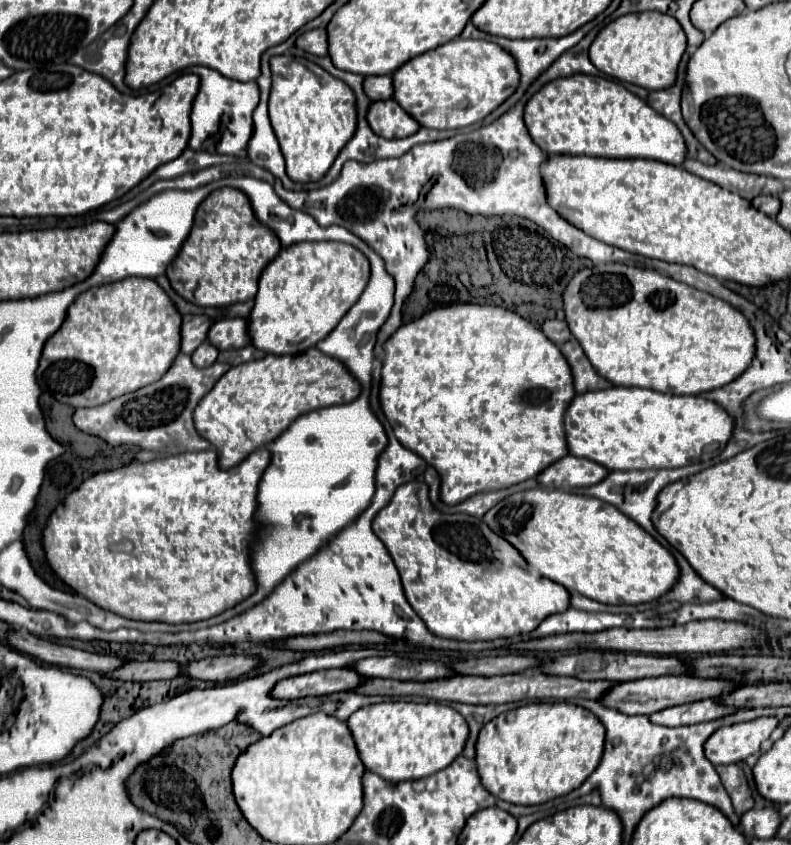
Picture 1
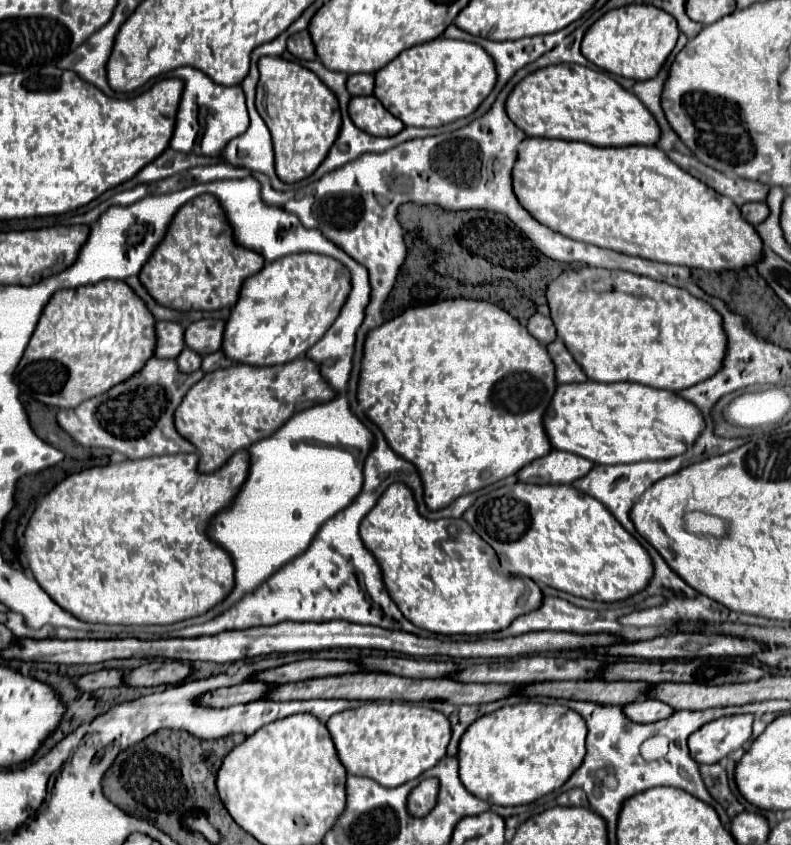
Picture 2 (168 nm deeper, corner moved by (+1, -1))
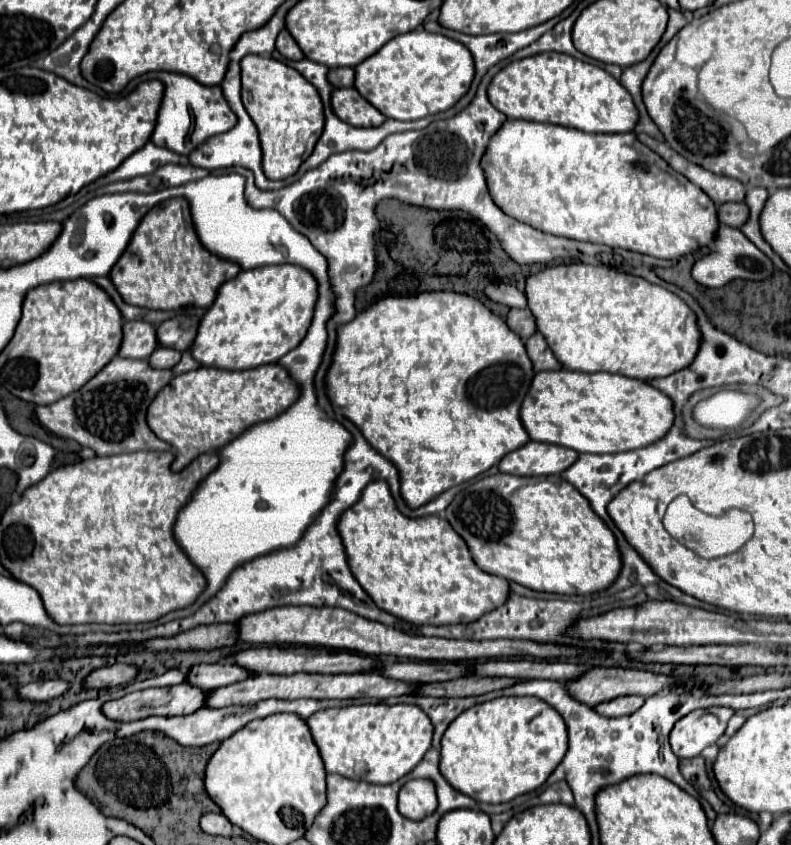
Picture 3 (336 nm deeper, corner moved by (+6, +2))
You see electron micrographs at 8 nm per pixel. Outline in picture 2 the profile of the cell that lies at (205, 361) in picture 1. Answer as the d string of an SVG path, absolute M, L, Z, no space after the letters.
M185 348L183 354L179 356L177 364L179 364L181 372L195 372L201 368L201 354L195 354L195 350Z

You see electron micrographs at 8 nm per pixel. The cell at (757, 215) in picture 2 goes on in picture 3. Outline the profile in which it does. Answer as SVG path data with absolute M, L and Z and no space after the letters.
M722 203L718 205L718 219L728 227L742 227L748 219L746 203Z

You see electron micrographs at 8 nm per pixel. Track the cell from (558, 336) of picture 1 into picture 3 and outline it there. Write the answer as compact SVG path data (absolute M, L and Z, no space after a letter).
M510 309L508 317L506 317L506 325L510 327L510 331L514 331L522 341L526 341L534 331L536 331L536 323L532 319L532 313L528 309Z

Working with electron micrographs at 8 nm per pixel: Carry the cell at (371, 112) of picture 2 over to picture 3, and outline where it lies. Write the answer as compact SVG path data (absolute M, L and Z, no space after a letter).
M340 87L332 91L332 111L342 121L354 127L376 127L386 119L376 107L372 107L354 87Z

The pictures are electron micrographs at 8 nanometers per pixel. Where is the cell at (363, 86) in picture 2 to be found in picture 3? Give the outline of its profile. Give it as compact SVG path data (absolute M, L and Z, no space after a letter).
M350 67L330 69L328 81L332 87L350 87L350 85L354 85L354 69L350 69Z

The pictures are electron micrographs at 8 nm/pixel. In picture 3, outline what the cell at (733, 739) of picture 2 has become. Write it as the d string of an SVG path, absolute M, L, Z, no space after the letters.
M728 707L696 709L682 719L670 731L670 747L676 757L698 757L704 747L714 745L726 731L728 719L734 715Z

